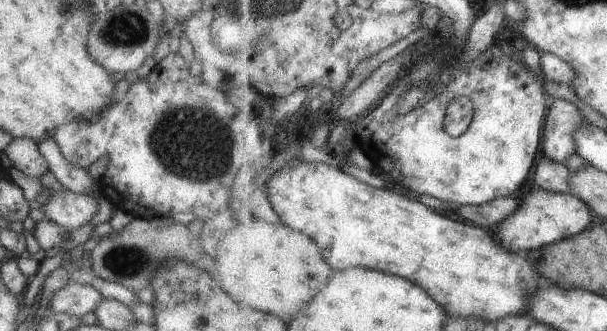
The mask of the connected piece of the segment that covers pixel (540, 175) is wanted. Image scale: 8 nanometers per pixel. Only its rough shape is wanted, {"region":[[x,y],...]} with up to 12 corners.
{"region":[[545,154],[533,183],[553,192],[571,193],[568,165]]}

